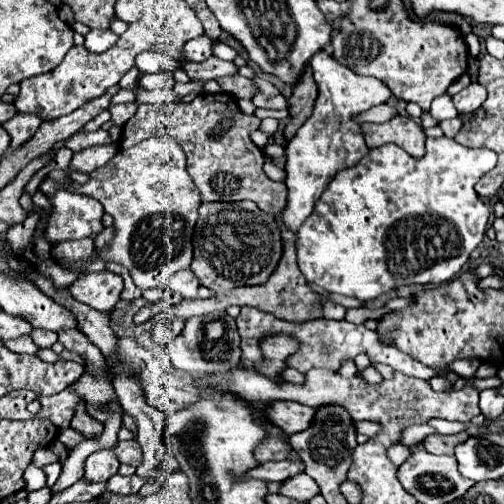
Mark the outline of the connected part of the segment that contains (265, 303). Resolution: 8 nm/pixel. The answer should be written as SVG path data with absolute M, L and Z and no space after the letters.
M281 227L283 233L283 257L277 265L277 269L273 271L273 275L269 277L267 283L259 285L259 287L241 287L237 291L229 291L229 293L217 293L209 299L183 299L179 305L169 305L169 303L153 303L149 307L143 307L137 315L135 315L135 323L145 323L147 319L151 319L153 315L161 313L161 311L169 311L181 319L189 319L193 315L207 315L211 311L221 311L227 309L229 305L249 305L249 307L257 307L261 311L267 311L279 319L285 321L301 321L301 319L319 319L321 317L321 301L317 297L317 293L313 289L307 287L305 277L301 275L299 267L297 267L297 257L295 257L295 233L293 231L285 231L285 227Z

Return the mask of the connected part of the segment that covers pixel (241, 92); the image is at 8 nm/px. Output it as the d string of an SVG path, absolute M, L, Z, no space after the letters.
M233 75L233 77L221 77L217 79L221 83L221 89L235 95L237 99L253 99L255 93L259 91L255 81L253 79L247 79L247 77L241 77L241 75Z

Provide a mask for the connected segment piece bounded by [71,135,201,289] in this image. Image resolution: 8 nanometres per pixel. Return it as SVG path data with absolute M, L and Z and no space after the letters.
M169 135L151 137L131 149L119 149L117 155L107 165L95 169L89 175L89 181L85 185L71 183L71 189L95 197L97 201L101 201L105 211L113 215L115 239L109 249L101 253L97 251L97 255L105 261L117 261L123 267L127 267L139 289L151 289L163 285L163 283L153 283L153 277L167 279L181 269L189 269L193 255L191 239L193 239L193 227L197 223L197 209L201 205L201 197L185 169L185 153L181 151L181 147L175 143L173 137Z

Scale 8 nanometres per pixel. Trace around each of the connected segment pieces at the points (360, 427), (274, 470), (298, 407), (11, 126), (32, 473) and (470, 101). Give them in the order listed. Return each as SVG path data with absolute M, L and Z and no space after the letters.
M357 421L357 433L365 433L369 437L375 437L383 427L373 421Z
M267 461L257 467L253 467L249 473L251 479L261 479L261 481L285 481L297 473L303 471L301 463L293 461Z
M269 401L269 405L263 409L267 419L273 425L281 427L287 435L303 431L305 427L309 427L313 419L313 407L295 401Z
M17 113L13 119L3 123L7 133L11 135L11 145L13 147L19 147L27 139L31 139L39 125L41 125L41 119L33 113Z
M29 465L29 467L25 469L25 479L27 479L27 487L25 487L25 491L41 489L41 487L45 487L45 483L47 483L43 469L37 469L37 467L33 467L33 465Z
M471 83L469 87L465 87L457 95L453 95L455 109L463 115L469 115L469 113L477 111L485 103L485 99L487 99L487 91L479 83Z

